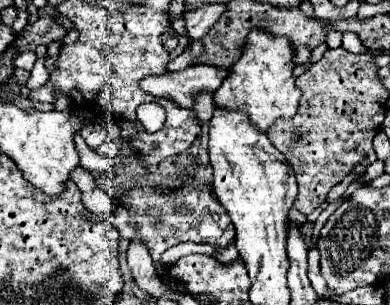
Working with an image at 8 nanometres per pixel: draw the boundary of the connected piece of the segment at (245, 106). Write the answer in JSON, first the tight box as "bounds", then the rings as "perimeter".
{"bounds":[214,30,302,132],"perimeter":[[[252,30],[240,60],[230,68],[230,76],[214,92],[214,104],[218,108],[248,114],[250,122],[260,132],[266,132],[278,118],[290,120],[298,112],[302,92],[294,86],[292,70],[290,40],[286,36],[270,36],[260,30]]]}

